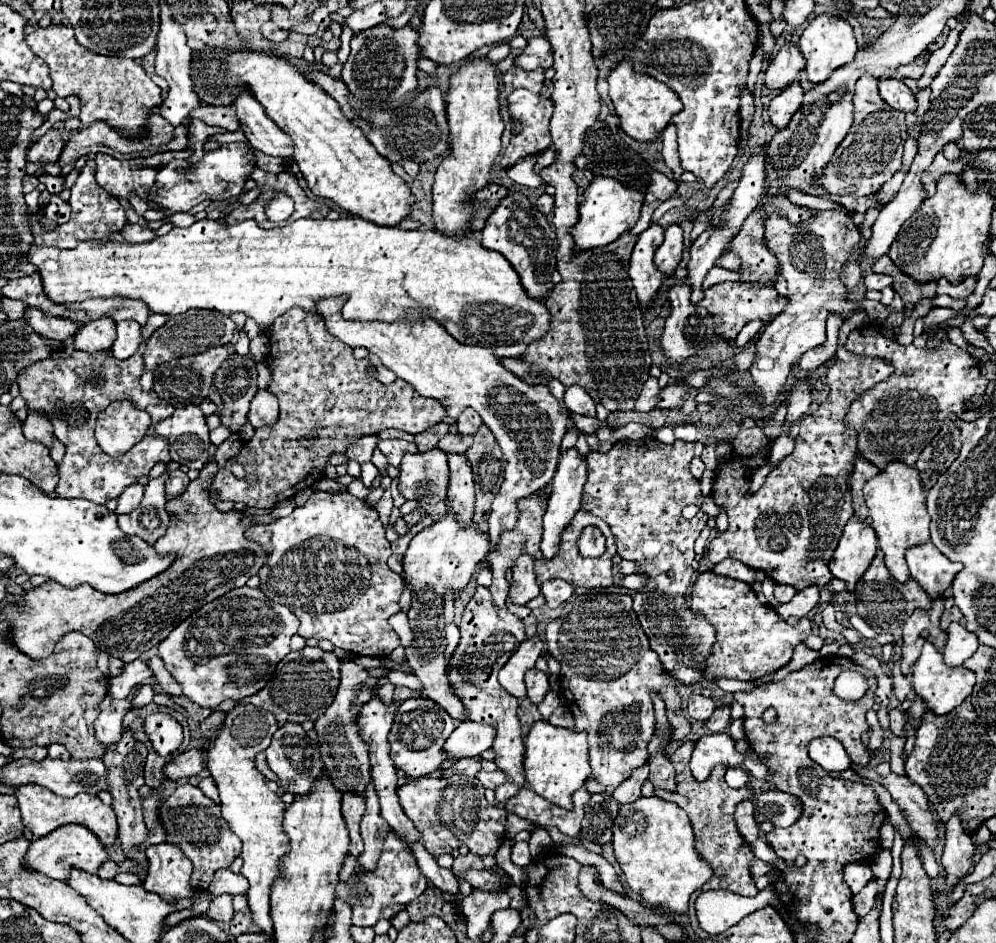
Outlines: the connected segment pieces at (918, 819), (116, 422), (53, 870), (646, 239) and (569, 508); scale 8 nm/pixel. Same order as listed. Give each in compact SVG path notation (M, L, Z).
M879 763L871 769L861 765L851 765L853 771L857 771L859 777L871 779L879 785L883 785L891 795L893 801L901 805L905 811L905 817L911 825L911 829L927 841L929 847L935 847L937 841L937 823L933 819L933 813L929 811L929 801L925 793L919 789L919 785L911 783L907 777L899 777L889 769L889 763Z
M117 401L97 417L95 437L99 447L113 457L127 453L143 439L151 425L151 417L129 401Z
M63 825L57 831L51 831L49 835L35 839L29 845L29 851L23 859L23 865L27 865L27 869L39 871L51 879L59 879L63 881L63 871L69 869L81 869L87 873L97 873L97 869L101 867L101 863L105 863L109 859L107 849L99 843L99 839L83 825Z
M653 223L647 231L639 235L639 241L631 255L629 277L633 281L639 305L643 309L649 309L653 305L653 301L657 299L657 291L663 283L663 275L657 271L653 263L655 249L661 245L661 241L663 241L663 229Z
M567 449L557 465L555 477L551 481L551 497L547 501L547 511L543 515L543 541L541 541L541 553L545 559L553 559L557 555L557 549L561 545L561 533L565 531L565 525L575 517L575 513L581 509L581 493L583 485L587 481L587 463L579 457L577 449Z

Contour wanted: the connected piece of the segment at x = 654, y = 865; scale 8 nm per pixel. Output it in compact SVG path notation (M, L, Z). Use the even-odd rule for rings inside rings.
M641 797L635 803L619 807L619 815L613 821L613 851L615 859L621 865L621 871L627 879L627 885L643 897L651 907L663 907L673 913L687 913L687 903L693 891L701 889L705 881L711 879L711 867L697 855L693 847L693 831L687 813L675 803L663 801L659 797Z

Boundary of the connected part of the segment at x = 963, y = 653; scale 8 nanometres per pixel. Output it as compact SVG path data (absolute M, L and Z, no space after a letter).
M951 623L947 629L947 645L943 651L943 659L949 667L961 667L979 647L977 637L973 637L971 631L967 631L959 623Z

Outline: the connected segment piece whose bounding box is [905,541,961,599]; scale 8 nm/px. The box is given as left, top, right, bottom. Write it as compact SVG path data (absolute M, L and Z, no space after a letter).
M925 543L919 547L911 547L905 553L911 577L923 587L923 591L931 597L943 597L945 591L951 587L953 577L961 571L961 563L949 561L945 555L939 553L933 543Z

